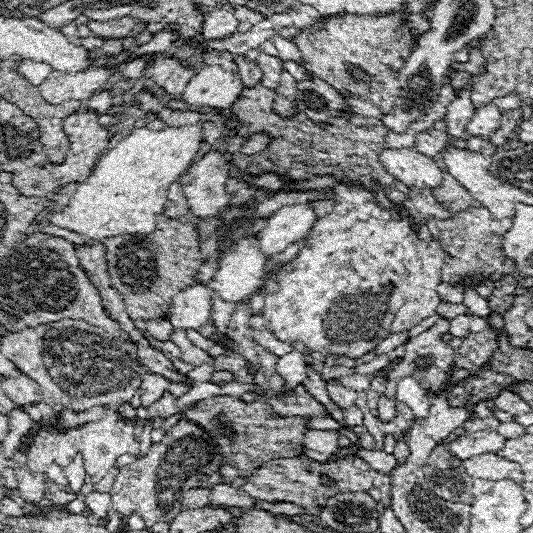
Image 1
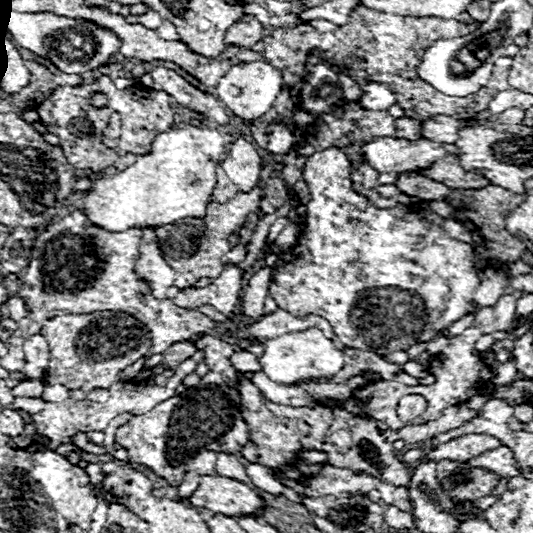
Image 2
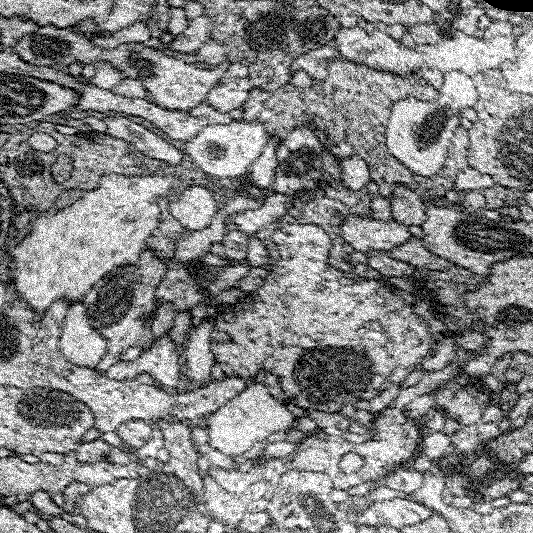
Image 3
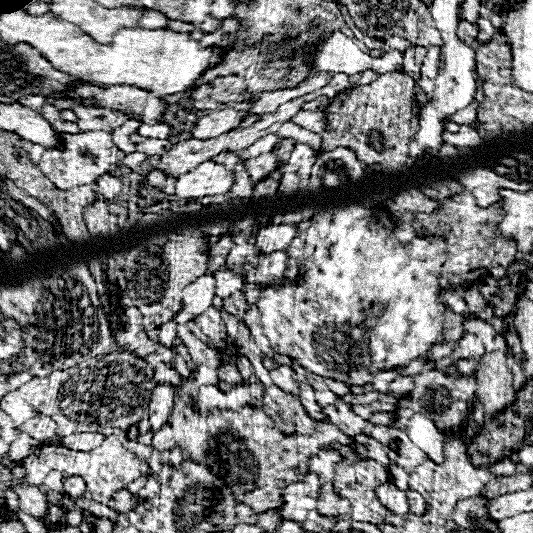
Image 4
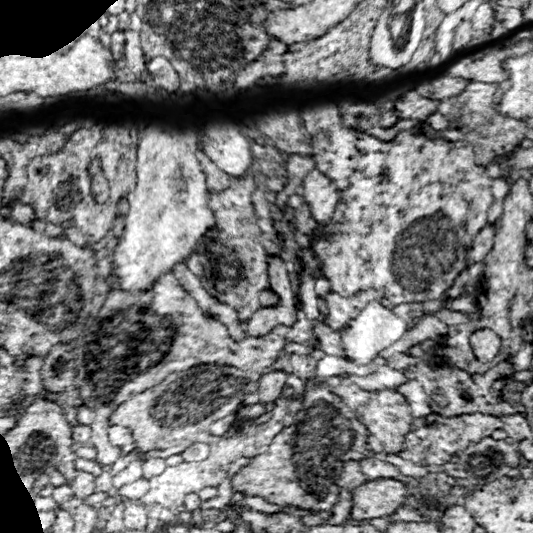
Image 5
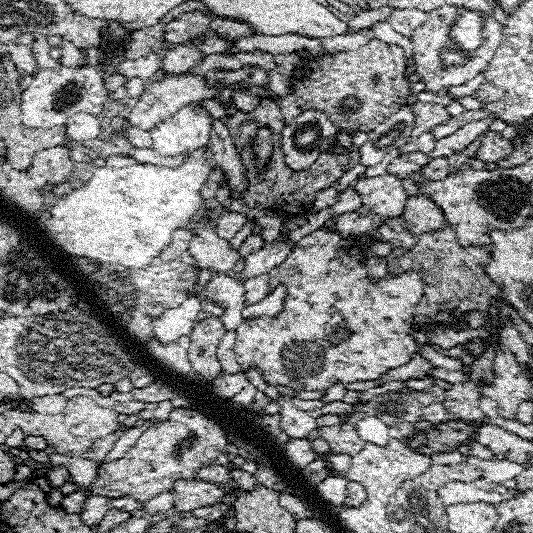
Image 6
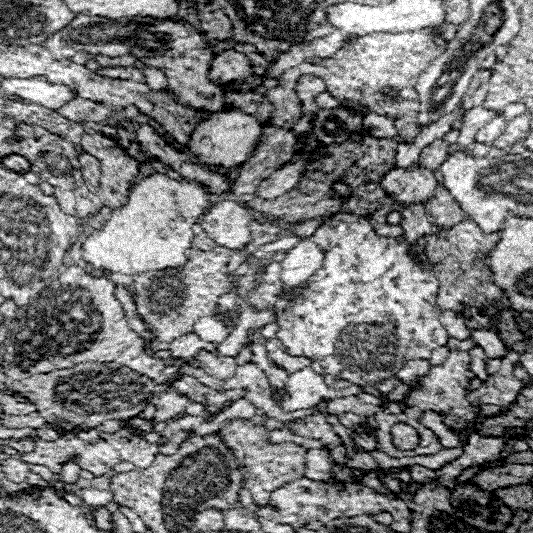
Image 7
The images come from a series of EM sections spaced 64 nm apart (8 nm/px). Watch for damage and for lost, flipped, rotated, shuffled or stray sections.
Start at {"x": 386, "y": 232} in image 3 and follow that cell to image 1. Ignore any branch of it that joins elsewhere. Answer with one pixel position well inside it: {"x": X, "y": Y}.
{"x": 413, "y": 168}

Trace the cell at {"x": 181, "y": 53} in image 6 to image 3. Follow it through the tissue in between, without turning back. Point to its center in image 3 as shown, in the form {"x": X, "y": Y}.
{"x": 230, "y": 95}

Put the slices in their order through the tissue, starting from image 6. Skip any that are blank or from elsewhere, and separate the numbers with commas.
6, 4, 1, 7, 5, 2, 3

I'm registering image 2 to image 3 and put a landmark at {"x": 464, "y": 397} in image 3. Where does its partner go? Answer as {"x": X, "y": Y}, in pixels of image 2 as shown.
{"x": 525, "y": 331}

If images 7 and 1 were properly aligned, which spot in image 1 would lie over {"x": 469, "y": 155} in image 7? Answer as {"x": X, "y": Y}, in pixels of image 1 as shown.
{"x": 468, "y": 145}

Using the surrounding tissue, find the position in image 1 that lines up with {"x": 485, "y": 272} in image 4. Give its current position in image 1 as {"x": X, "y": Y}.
{"x": 485, "y": 276}

